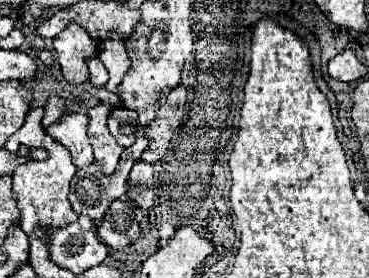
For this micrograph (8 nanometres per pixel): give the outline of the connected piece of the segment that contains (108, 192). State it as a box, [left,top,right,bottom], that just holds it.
[68,136,148,220]

